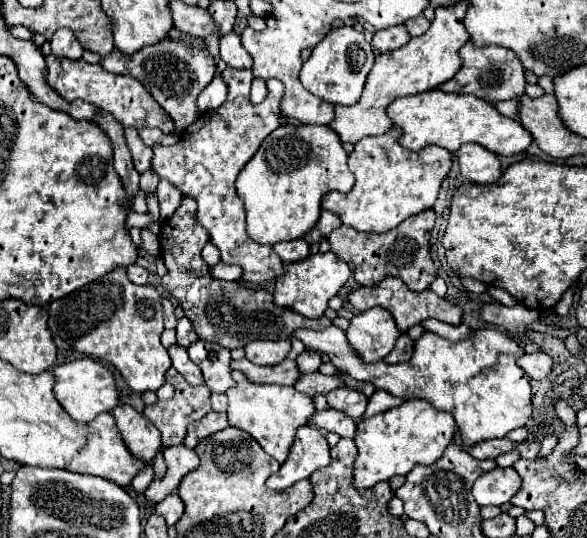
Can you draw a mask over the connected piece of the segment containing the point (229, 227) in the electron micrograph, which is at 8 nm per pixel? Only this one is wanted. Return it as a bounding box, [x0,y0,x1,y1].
[153,68,285,284]

